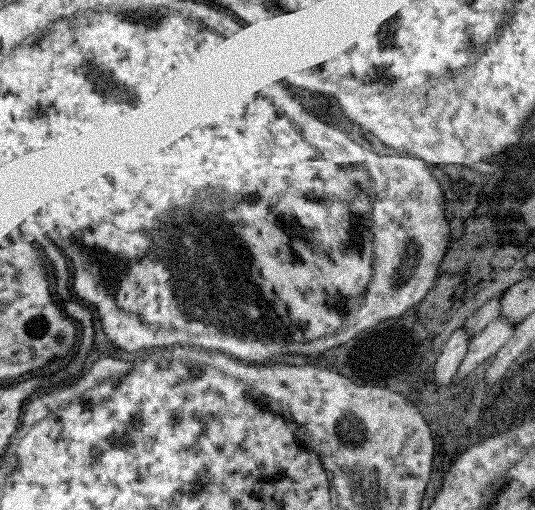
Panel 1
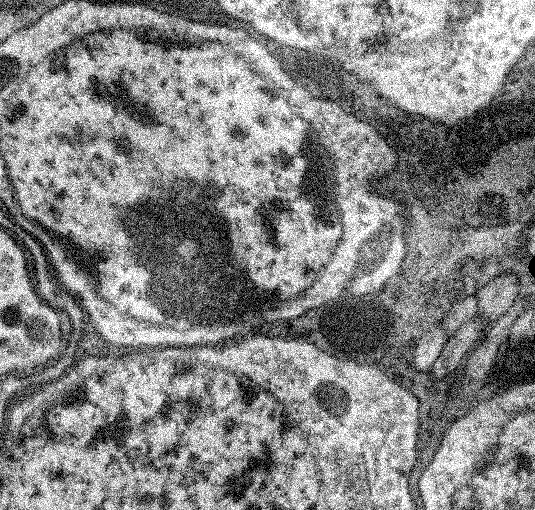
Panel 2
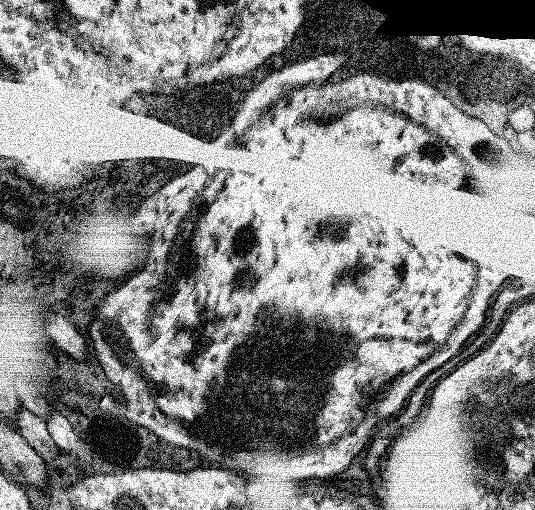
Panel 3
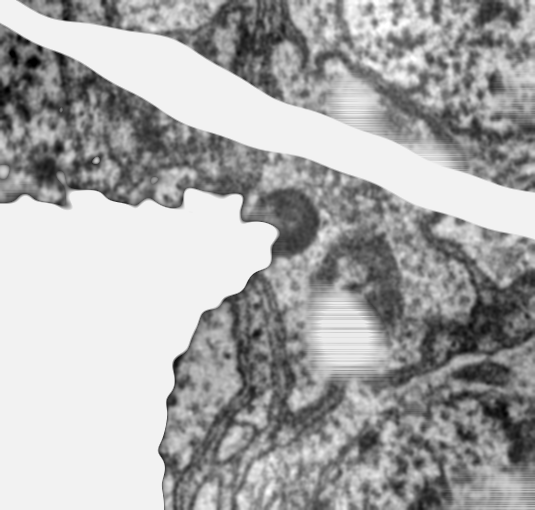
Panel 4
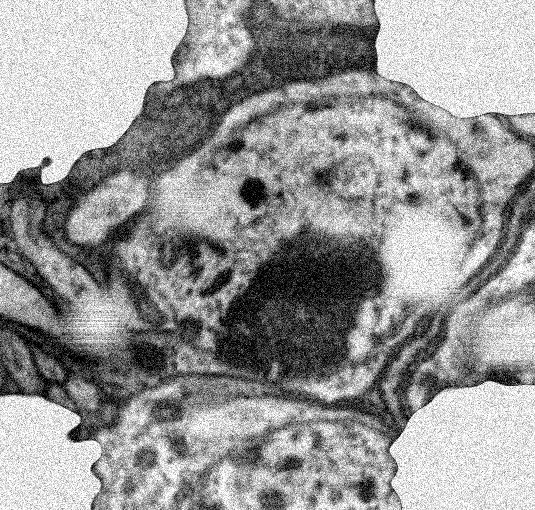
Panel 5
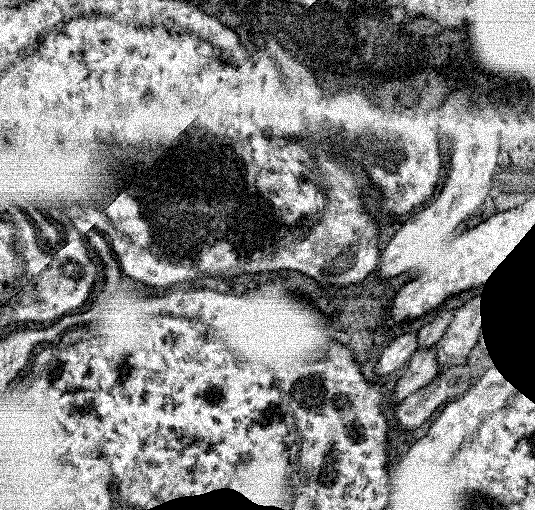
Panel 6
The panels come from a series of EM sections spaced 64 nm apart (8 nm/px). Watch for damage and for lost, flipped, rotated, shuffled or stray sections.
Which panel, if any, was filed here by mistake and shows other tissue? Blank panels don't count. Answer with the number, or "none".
4

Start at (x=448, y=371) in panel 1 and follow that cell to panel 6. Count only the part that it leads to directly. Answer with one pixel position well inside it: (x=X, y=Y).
(x=401, y=352)

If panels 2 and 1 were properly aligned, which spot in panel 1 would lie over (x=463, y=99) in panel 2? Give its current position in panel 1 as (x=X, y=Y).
(x=463, y=139)

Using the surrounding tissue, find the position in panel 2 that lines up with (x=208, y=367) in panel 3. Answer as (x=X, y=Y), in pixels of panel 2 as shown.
(x=256, y=237)

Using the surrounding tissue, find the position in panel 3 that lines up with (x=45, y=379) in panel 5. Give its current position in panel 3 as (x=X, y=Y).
(x=36, y=424)

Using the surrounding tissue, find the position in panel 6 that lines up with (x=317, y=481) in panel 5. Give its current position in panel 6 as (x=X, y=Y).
(x=168, y=373)

